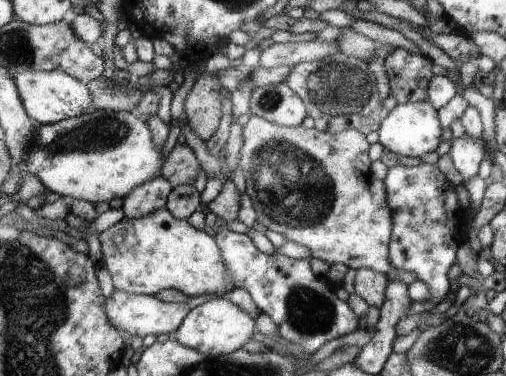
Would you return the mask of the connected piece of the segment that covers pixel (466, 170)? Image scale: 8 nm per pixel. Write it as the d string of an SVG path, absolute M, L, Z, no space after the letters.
M464 134L461 138L453 139L449 151L456 170L462 175L464 186L478 175L478 167L483 158L486 158L485 143L482 139Z

